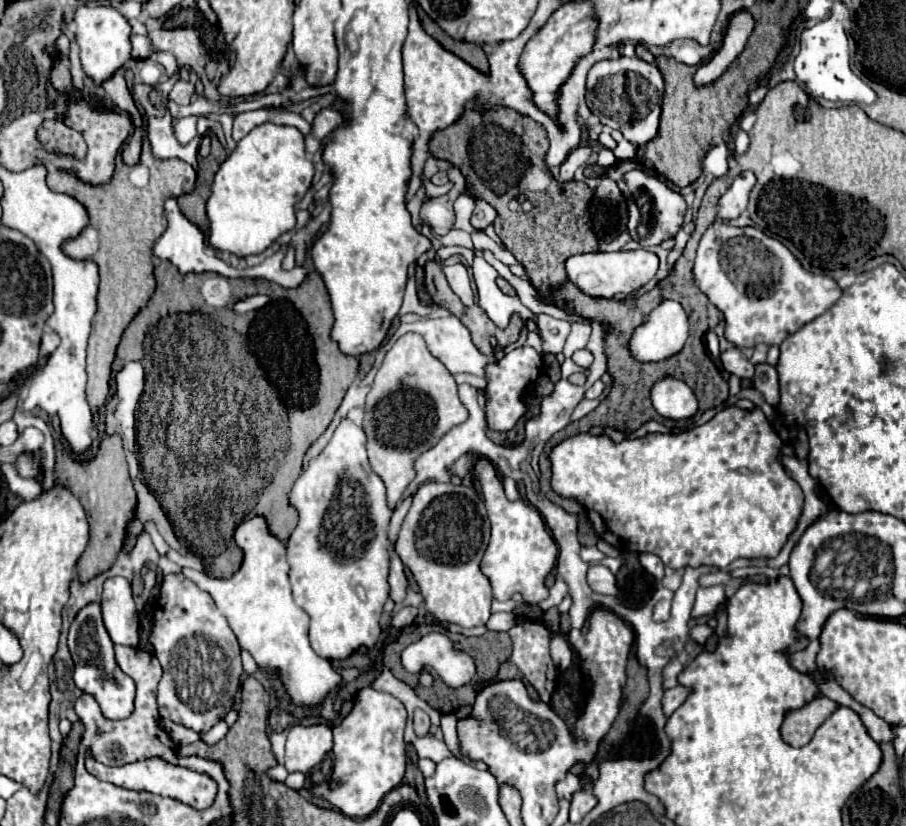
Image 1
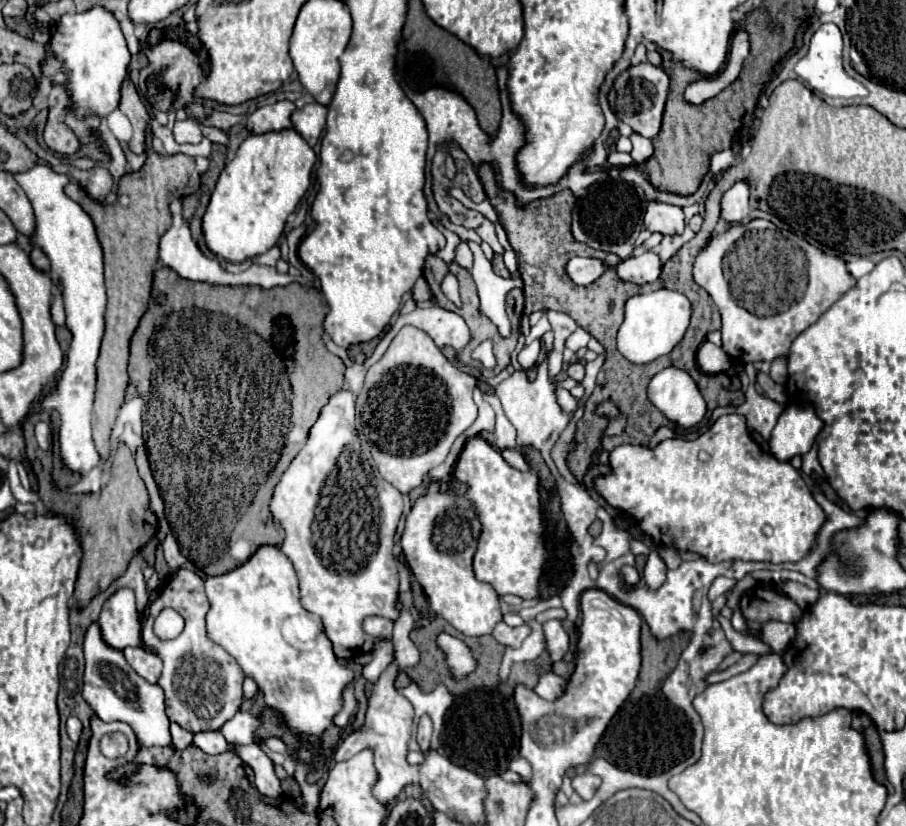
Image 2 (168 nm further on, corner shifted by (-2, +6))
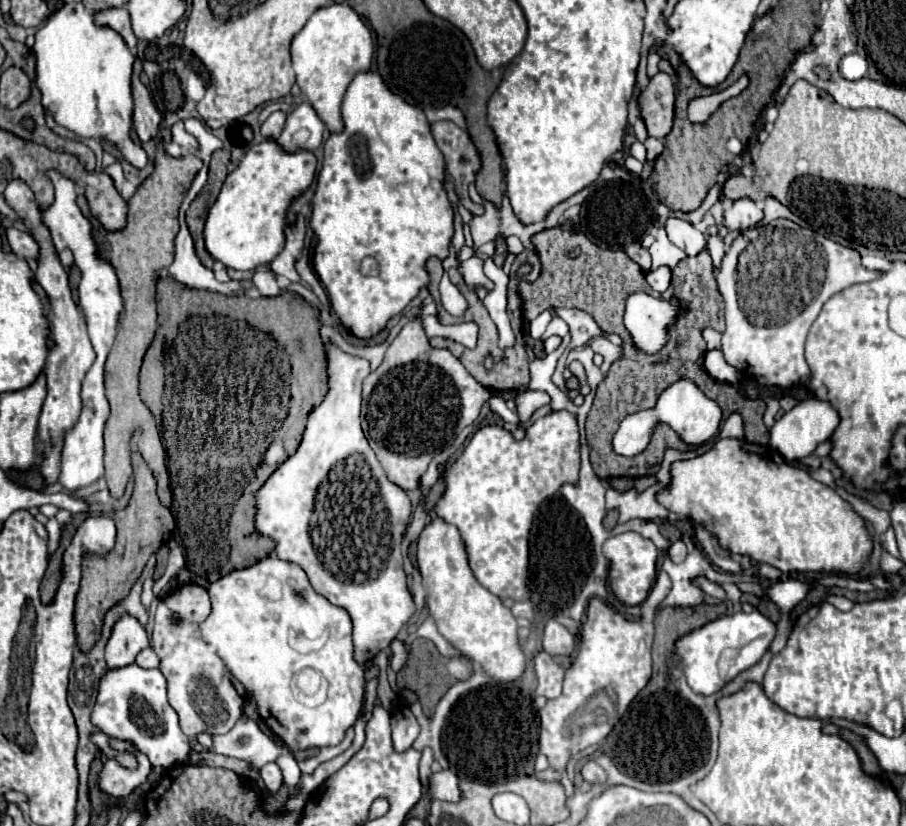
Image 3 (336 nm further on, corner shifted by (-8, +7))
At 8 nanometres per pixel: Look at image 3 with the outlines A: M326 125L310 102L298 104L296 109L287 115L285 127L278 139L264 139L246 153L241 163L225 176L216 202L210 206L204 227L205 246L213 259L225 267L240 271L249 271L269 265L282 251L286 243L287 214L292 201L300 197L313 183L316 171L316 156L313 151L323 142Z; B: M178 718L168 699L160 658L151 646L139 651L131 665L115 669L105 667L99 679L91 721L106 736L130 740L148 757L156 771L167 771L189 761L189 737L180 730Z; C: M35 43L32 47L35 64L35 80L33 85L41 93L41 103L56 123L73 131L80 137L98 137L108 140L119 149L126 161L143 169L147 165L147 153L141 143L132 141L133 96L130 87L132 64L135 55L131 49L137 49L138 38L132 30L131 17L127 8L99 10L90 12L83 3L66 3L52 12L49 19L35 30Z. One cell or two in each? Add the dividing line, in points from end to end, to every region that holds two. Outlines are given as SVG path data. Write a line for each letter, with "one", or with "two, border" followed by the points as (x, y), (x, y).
A: two, border (275, 139), (290, 151), (298, 148), (306, 148), (312, 151)
B: two, border (134, 664), (144, 668), (159, 668)
C: two, border (93, 12), (94, 21), (113, 28), (130, 49)

